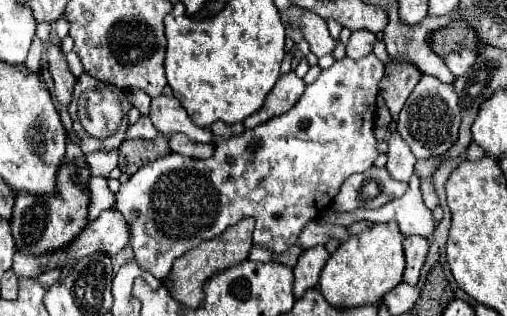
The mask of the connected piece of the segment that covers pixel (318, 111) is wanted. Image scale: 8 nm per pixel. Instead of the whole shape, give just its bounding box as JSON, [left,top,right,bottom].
[114,54,384,280]

